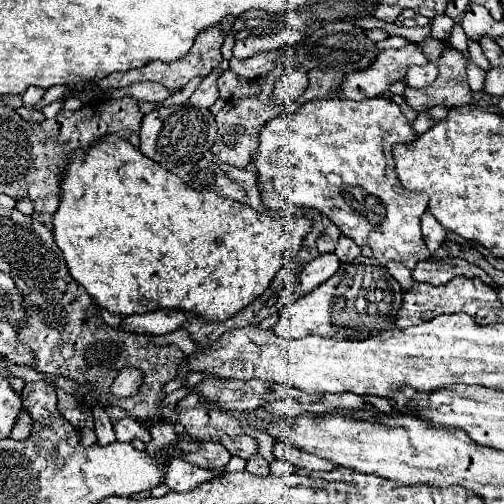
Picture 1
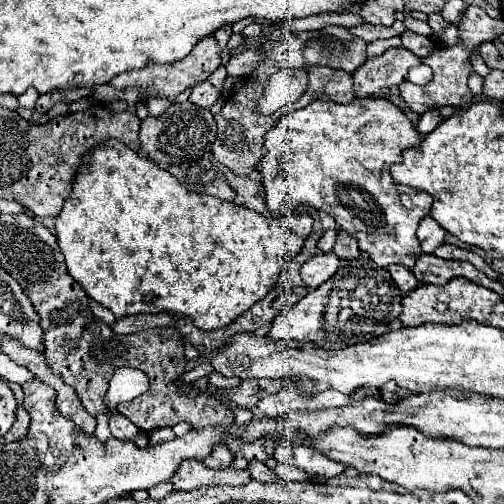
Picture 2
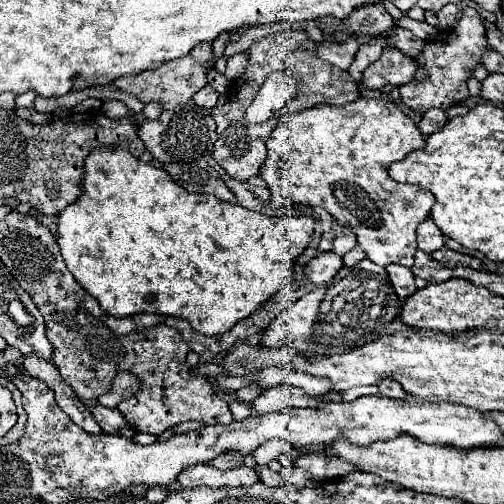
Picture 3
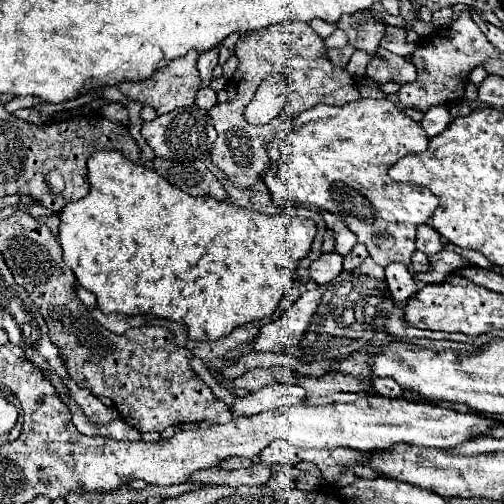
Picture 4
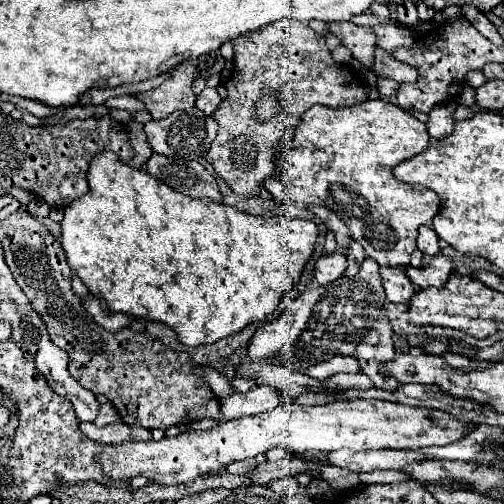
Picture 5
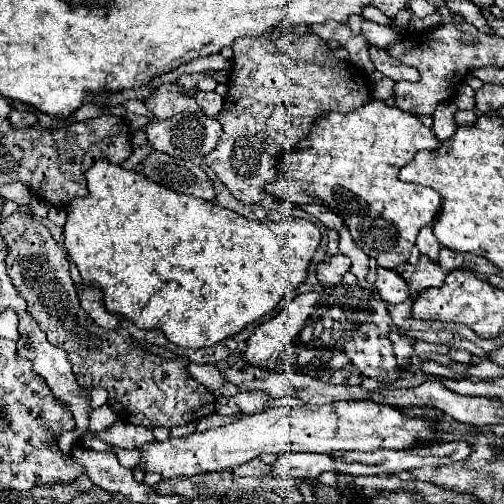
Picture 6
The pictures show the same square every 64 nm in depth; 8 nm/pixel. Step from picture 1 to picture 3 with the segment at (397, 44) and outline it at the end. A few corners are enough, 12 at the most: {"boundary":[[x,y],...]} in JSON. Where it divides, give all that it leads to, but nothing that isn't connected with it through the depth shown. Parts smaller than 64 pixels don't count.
{"boundary":[[386,39],[360,46],[348,69],[356,82],[368,65],[380,58]]}

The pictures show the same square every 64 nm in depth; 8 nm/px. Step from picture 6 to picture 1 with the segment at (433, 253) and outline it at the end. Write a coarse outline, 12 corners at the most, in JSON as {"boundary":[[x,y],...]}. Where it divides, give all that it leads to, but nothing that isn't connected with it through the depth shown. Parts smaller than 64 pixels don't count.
{"boundary":[[428,210],[422,234],[428,250],[436,252],[446,240],[446,228]]}

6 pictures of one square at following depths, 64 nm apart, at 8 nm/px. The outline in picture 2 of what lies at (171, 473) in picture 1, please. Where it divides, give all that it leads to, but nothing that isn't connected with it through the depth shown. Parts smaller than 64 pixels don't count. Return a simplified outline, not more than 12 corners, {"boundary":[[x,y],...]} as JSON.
{"boundary":[[182,460],[170,484],[194,490],[216,484],[246,484],[248,470],[212,470]]}

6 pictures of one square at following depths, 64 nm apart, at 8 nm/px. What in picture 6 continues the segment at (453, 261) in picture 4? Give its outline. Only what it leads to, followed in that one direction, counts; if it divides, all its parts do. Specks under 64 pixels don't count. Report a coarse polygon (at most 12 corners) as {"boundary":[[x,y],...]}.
{"boundary":[[420,256],[416,266],[394,270],[412,292],[440,288],[446,272],[440,262]]}

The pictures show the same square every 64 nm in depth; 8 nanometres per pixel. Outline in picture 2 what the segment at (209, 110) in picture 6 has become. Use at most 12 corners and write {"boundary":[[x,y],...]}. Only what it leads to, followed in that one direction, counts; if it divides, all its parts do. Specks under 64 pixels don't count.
{"boundary":[[208,80],[196,84],[190,102],[202,108],[210,108],[220,90]]}

